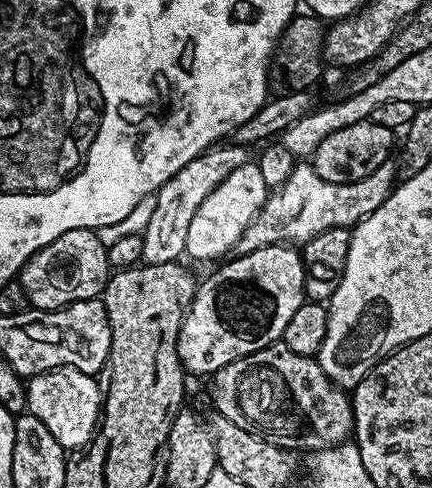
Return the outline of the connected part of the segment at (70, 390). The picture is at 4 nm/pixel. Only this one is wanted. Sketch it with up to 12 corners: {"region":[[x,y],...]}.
{"region":[[75,367],[31,375],[26,407],[63,449],[85,448],[103,388]]}

